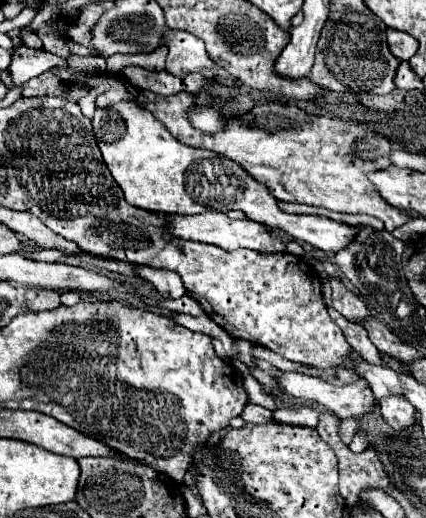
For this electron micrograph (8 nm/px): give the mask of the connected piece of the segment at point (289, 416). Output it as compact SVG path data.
M280 408L274 412L274 420L282 424L296 424L296 426L316 426L318 424L318 410L312 408Z

